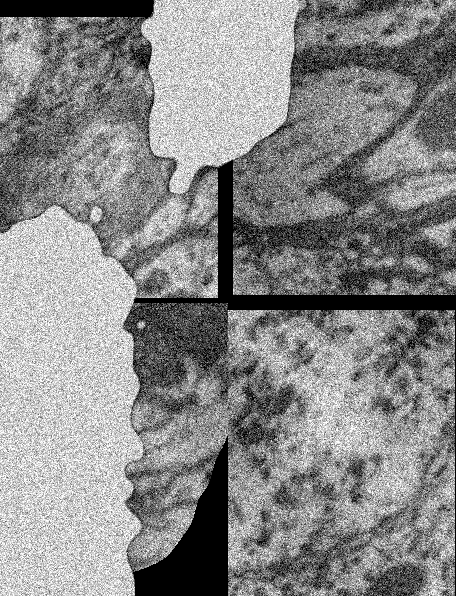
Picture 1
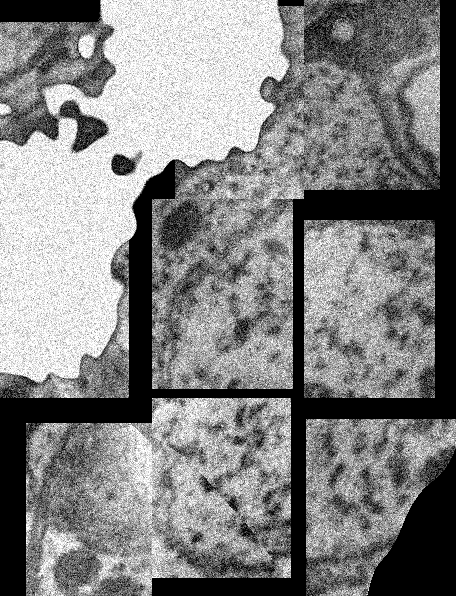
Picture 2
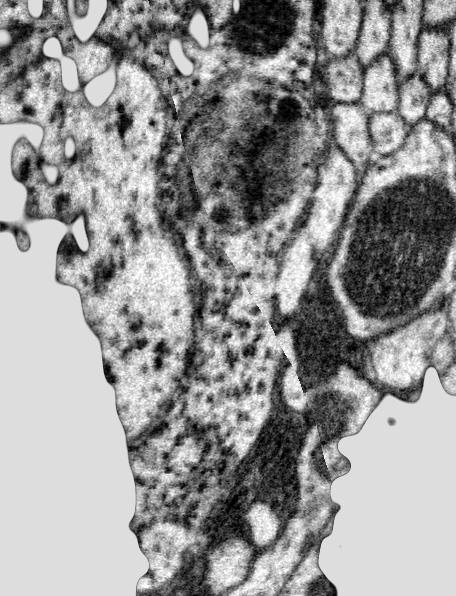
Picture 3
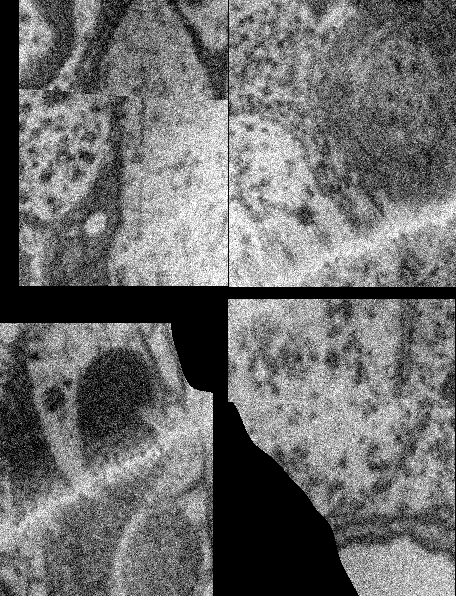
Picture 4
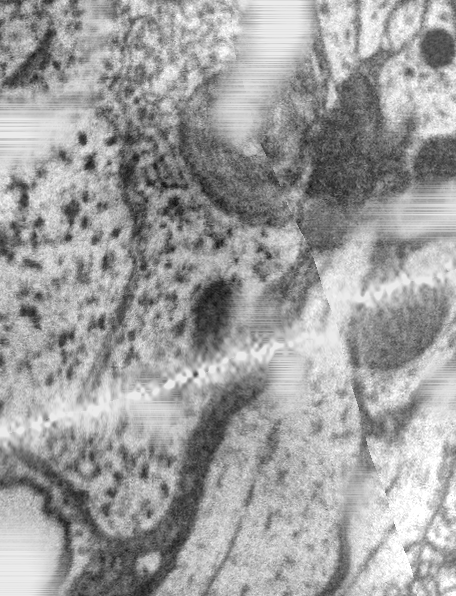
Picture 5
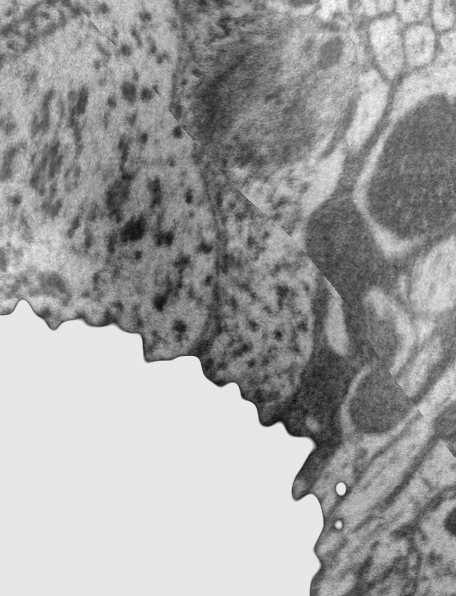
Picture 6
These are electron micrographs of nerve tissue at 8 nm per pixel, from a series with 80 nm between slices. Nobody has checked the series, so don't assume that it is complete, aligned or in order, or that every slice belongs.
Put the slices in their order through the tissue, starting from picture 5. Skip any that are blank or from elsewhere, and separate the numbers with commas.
5, 4, 1, 2, 6, 3

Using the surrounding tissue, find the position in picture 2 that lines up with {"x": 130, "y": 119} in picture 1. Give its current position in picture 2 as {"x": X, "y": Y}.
{"x": 119, "y": 532}

